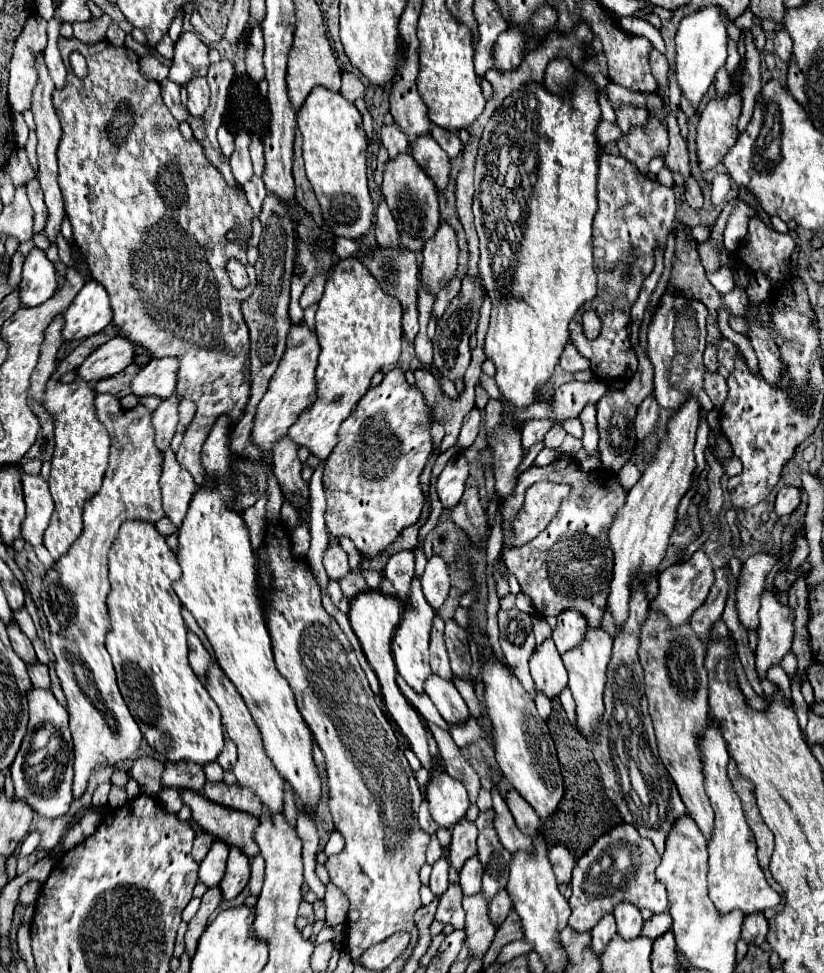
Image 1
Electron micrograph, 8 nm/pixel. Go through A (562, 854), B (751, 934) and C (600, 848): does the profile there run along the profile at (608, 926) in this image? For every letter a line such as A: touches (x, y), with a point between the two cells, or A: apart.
A: apart
B: apart
C: touches (600, 919)

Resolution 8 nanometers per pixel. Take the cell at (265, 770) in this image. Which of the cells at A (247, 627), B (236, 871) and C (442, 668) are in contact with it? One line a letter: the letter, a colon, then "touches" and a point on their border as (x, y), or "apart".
A: touches (254, 722)
B: apart
C: apart

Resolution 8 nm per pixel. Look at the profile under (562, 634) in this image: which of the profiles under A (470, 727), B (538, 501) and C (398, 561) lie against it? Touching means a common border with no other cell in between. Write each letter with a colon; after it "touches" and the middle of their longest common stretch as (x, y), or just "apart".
A: apart
B: apart
C: apart

